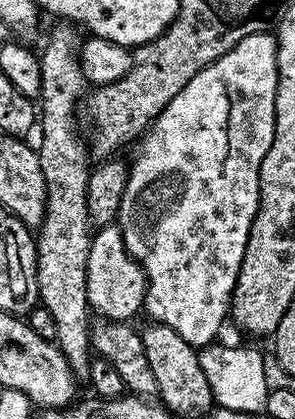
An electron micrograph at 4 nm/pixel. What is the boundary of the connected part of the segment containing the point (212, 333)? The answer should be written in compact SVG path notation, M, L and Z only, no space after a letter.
M261 33L259 35L251 35L250 37L242 37L242 41L238 41L238 45L234 45L234 49L230 49L222 57L218 57L218 61L214 61L206 69L202 69L194 77L190 77L190 81L182 89L182 93L178 93L178 97L174 97L174 101L170 101L170 105L166 105L166 109L162 114L156 118L155 123L148 128L146 134L139 140L138 146L140 146L140 152L137 153L133 159L130 159L130 166L128 169L128 180L126 181L126 189L122 193L122 205L120 206L120 214L118 216L118 226L122 237L124 238L124 244L126 249L132 255L133 259L139 263L142 270L144 270L144 277L148 280L148 288L144 294L144 306L143 310L148 311L148 319L154 323L161 323L166 325L170 329L174 329L174 333L178 333L178 337L182 337L182 341L186 341L194 348L207 347L209 343L217 342L218 336L216 335L220 331L220 326L223 325L224 319L229 318L230 304L232 302L232 290L236 284L236 278L240 272L240 266L242 265L242 257L246 253L246 241L248 240L248 234L252 228L252 222L256 216L256 210L260 204L260 166L262 161L266 157L266 153L270 149L270 145L274 141L274 125L276 124L276 90L278 89L278 61L276 60L276 40L271 34Z

